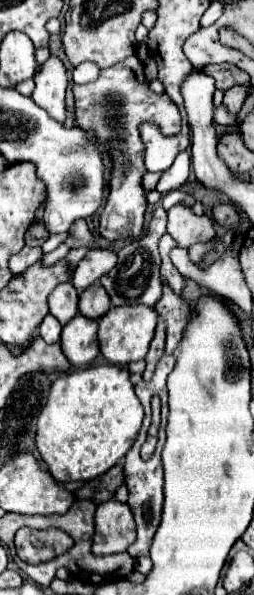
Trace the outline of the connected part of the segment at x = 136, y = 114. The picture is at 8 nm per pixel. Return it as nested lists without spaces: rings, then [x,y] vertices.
[[[129,56],[109,68],[99,72],[95,82],[73,86],[75,94],[75,120],[81,128],[91,128],[97,140],[103,140],[107,154],[111,156],[111,176],[109,176],[109,196],[101,212],[99,232],[107,240],[117,240],[119,236],[137,238],[143,228],[143,214],[147,208],[145,190],[141,188],[141,176],[145,174],[143,154],[145,146],[139,134],[139,126],[153,122],[161,128],[163,136],[175,136],[181,128],[181,116],[169,96],[157,96],[149,90],[149,82],[143,74],[143,62]]]

